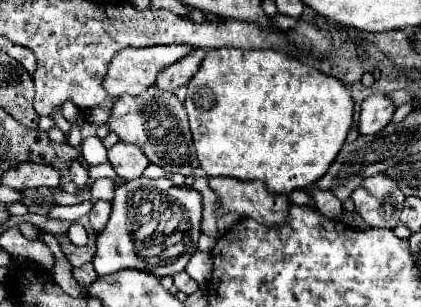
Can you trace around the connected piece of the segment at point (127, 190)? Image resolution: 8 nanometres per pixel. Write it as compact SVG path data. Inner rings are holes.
M138 177L116 185L112 199L112 213L104 231L96 237L96 255L94 271L98 277L114 275L122 269L148 271L154 277L176 275L184 271L188 259L198 249L202 223L202 195L194 187L176 187L170 179L148 179ZM150 219L162 221L162 233L154 233L154 241L138 241L136 231L146 225Z

